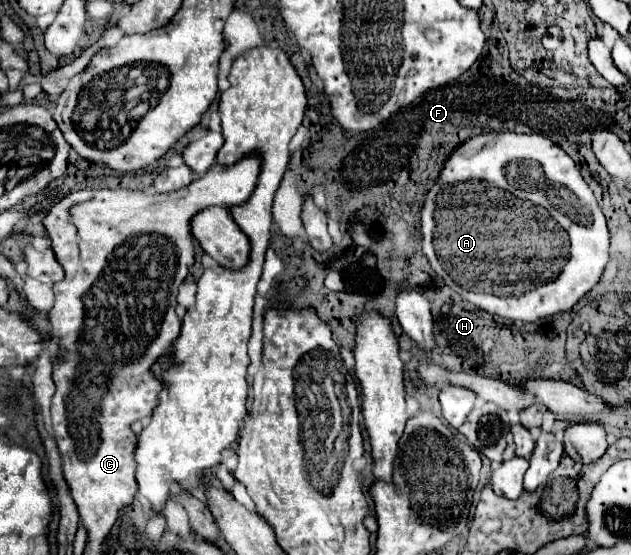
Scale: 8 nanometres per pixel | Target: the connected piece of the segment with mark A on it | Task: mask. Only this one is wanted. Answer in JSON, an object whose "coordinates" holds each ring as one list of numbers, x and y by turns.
{"coordinates":[[483,134,483,136,475,136,469,138,467,142,463,142,443,164,441,176,437,180,437,184,429,190,425,206,421,210,421,234,423,234,423,254,429,258,433,270,445,280,445,284,449,284,457,294,461,294,463,298,467,298,471,304,475,304,477,308,509,318,509,320,523,320,523,322,533,322,539,318,549,318,557,312,565,312,571,310,603,276,603,270,609,262,609,230,607,230,607,222,605,216,601,212,601,208,597,206,597,200,591,192,591,188,587,186,587,182,583,180,581,172,577,170,575,162,571,160,571,156,567,156,567,152,557,146,555,142,551,142,545,136,539,134]]}

